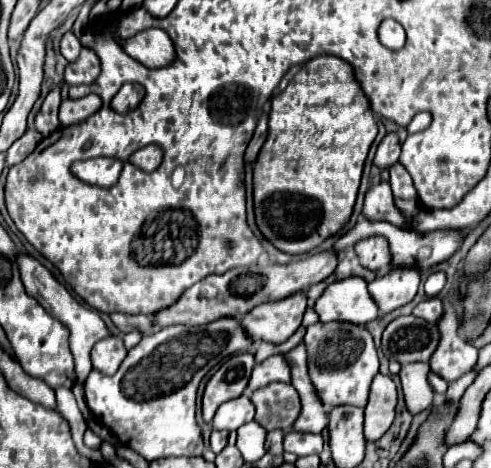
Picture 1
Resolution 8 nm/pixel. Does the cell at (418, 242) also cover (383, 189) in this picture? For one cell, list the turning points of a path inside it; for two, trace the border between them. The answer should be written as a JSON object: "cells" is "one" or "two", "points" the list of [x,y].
{"cells":"two","points":[[361,216],[364,216],[367,220],[370,221],[387,221],[388,223],[391,223],[392,225],[395,225],[396,227],[402,229],[411,228]]}

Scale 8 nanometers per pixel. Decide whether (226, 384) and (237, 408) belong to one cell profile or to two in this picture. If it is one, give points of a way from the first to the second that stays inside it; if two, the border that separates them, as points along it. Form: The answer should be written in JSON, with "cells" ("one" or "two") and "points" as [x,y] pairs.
{"cells":"two","points":[[211,423],[213,421],[214,415],[216,414],[216,411],[224,403],[230,402],[232,399],[238,398],[240,397],[240,395],[247,393]]}

